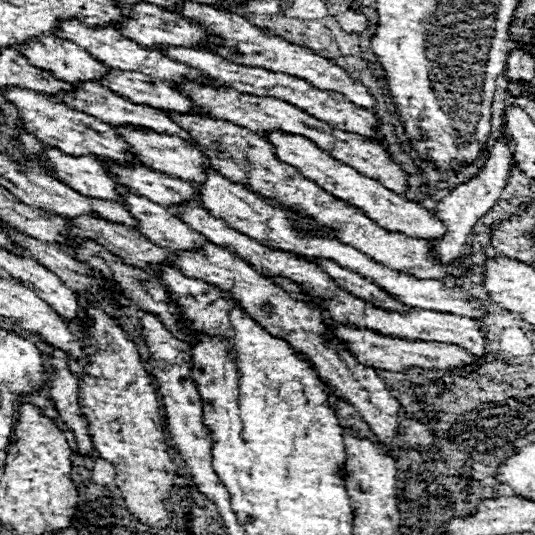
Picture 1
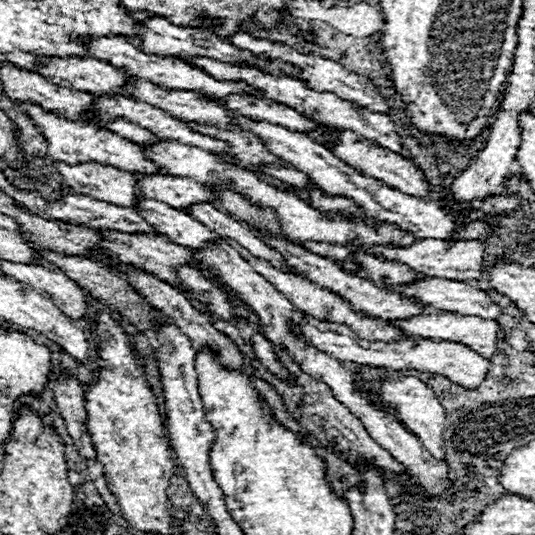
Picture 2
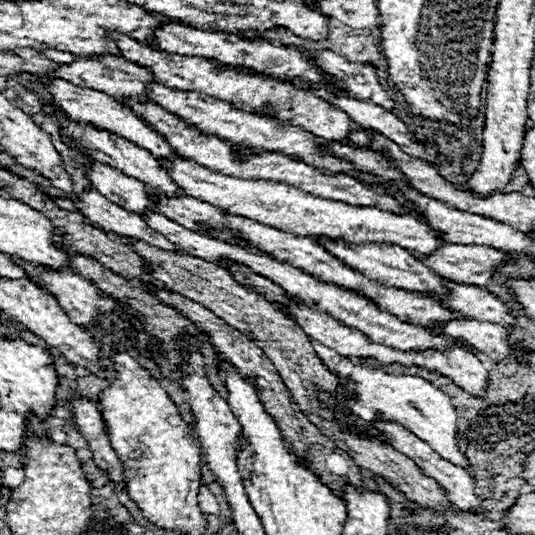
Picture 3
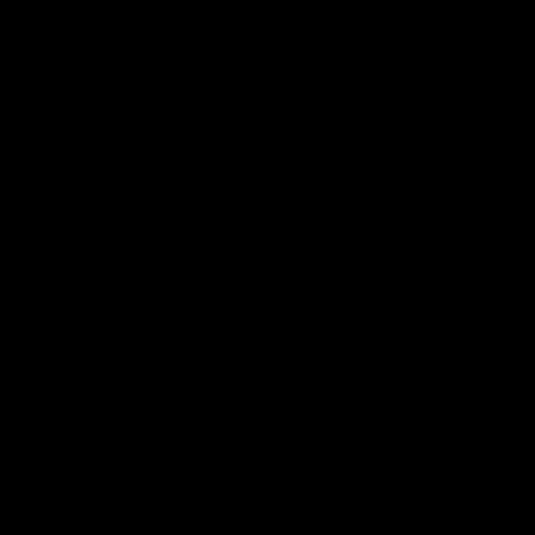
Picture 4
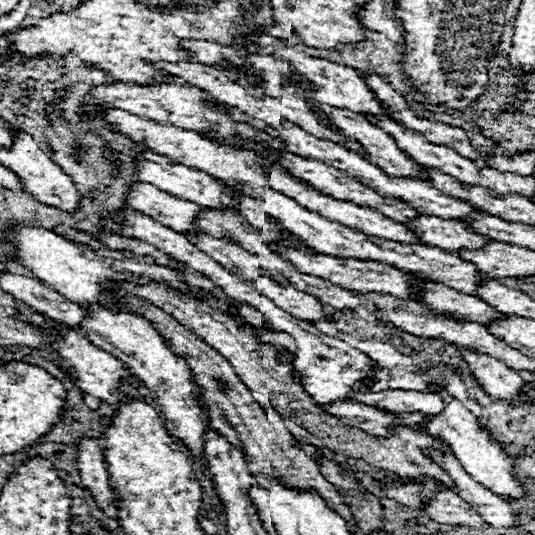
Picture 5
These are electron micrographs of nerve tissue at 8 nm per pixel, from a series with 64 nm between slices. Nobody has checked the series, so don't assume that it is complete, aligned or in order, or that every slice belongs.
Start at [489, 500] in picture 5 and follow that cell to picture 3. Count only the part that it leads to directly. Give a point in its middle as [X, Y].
[459, 485]

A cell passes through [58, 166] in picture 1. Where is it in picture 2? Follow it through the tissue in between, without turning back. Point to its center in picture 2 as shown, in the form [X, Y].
[107, 183]

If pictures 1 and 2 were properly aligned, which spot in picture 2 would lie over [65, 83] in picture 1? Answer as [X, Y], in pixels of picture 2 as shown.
[64, 88]

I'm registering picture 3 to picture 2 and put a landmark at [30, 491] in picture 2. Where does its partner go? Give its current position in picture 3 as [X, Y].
[47, 499]

